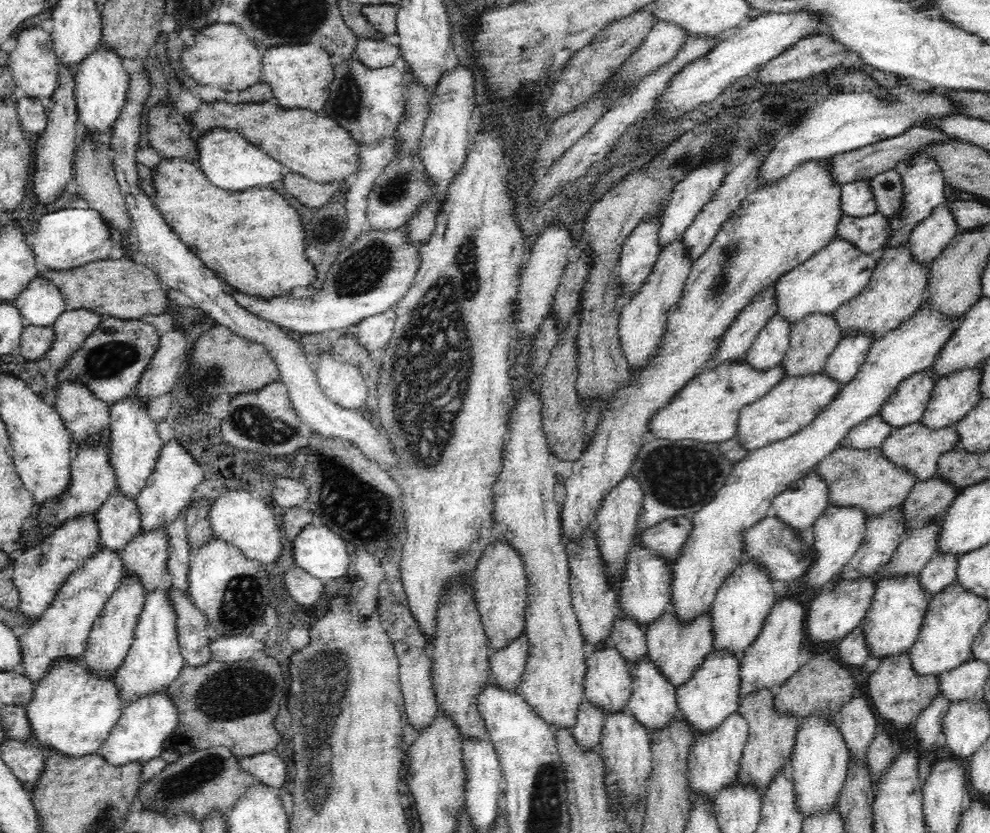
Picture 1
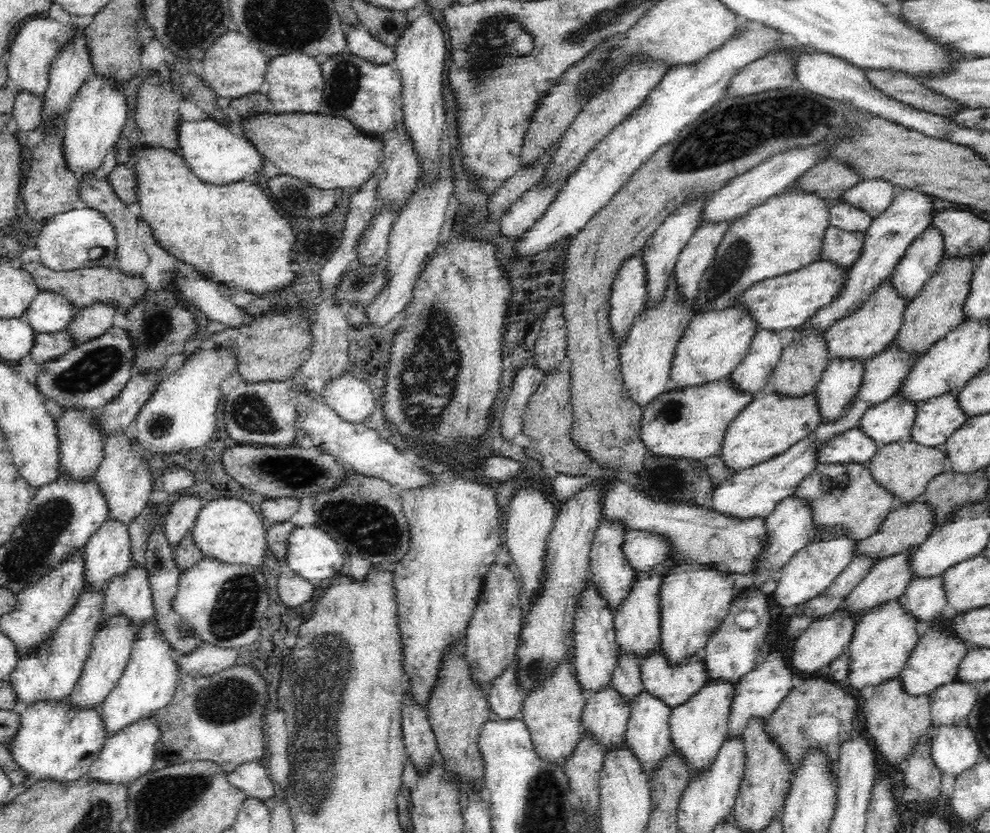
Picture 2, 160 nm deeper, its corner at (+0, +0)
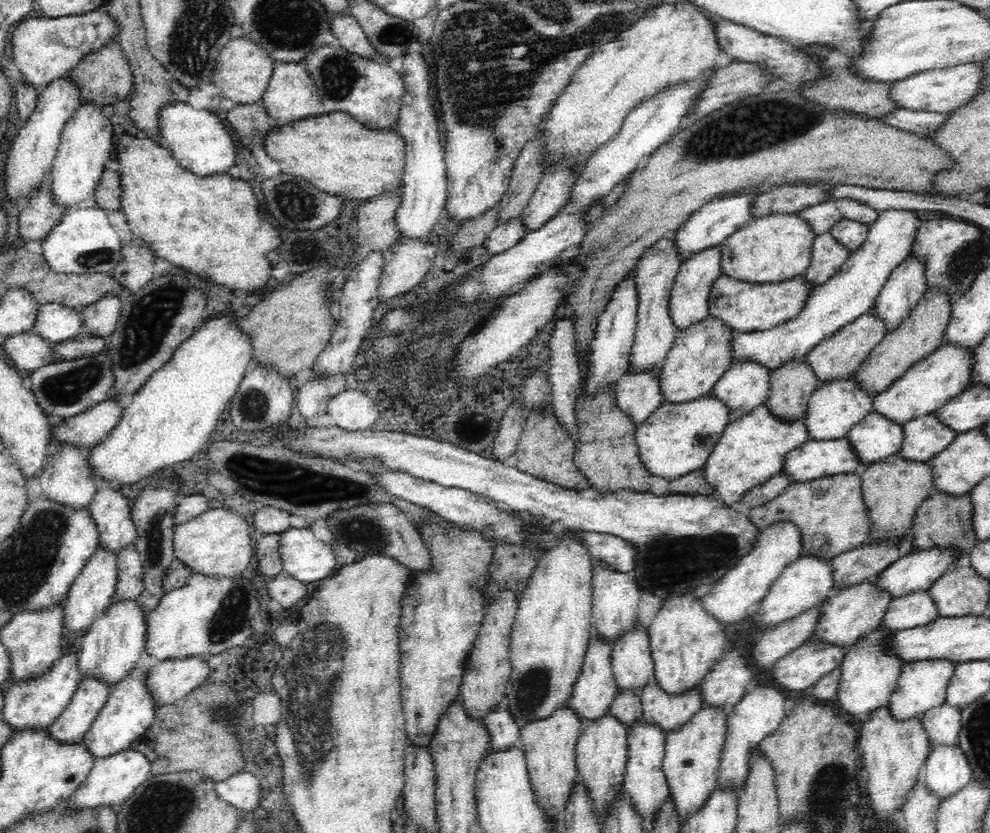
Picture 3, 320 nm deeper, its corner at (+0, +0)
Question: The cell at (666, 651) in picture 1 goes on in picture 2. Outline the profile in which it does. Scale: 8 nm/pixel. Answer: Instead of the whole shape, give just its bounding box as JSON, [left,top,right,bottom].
[640,644,709,709]

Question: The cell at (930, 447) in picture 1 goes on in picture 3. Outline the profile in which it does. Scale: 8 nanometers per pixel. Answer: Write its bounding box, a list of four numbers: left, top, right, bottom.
[860,453,934,540]

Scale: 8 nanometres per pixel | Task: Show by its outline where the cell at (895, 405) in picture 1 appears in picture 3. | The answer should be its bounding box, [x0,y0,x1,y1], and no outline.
[847,410,904,468]

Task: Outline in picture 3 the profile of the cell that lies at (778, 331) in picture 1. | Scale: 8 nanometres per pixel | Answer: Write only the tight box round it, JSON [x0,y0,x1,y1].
[711,359,771,418]

